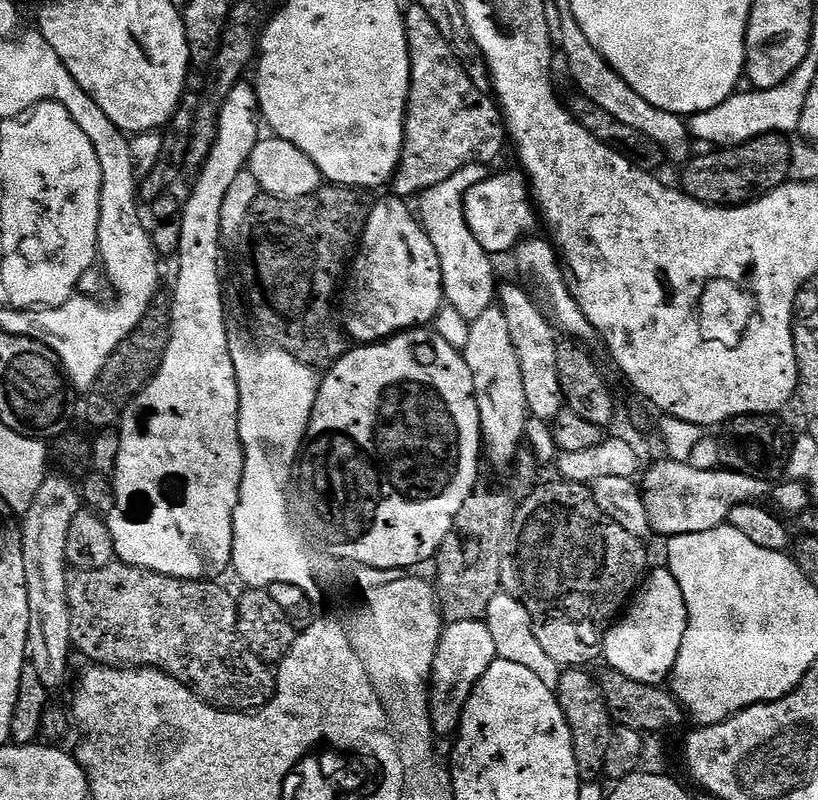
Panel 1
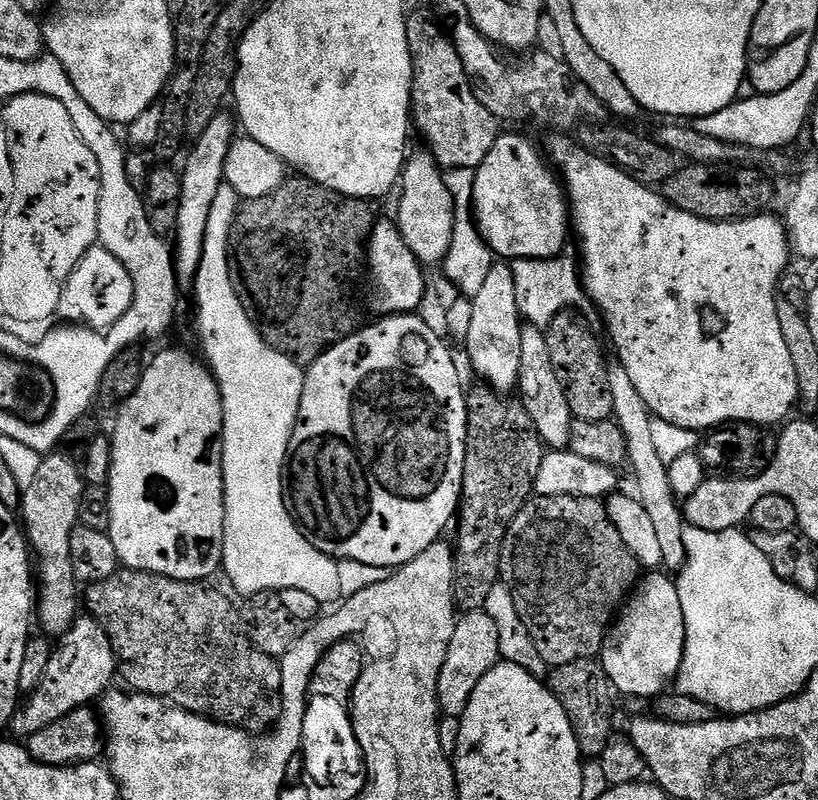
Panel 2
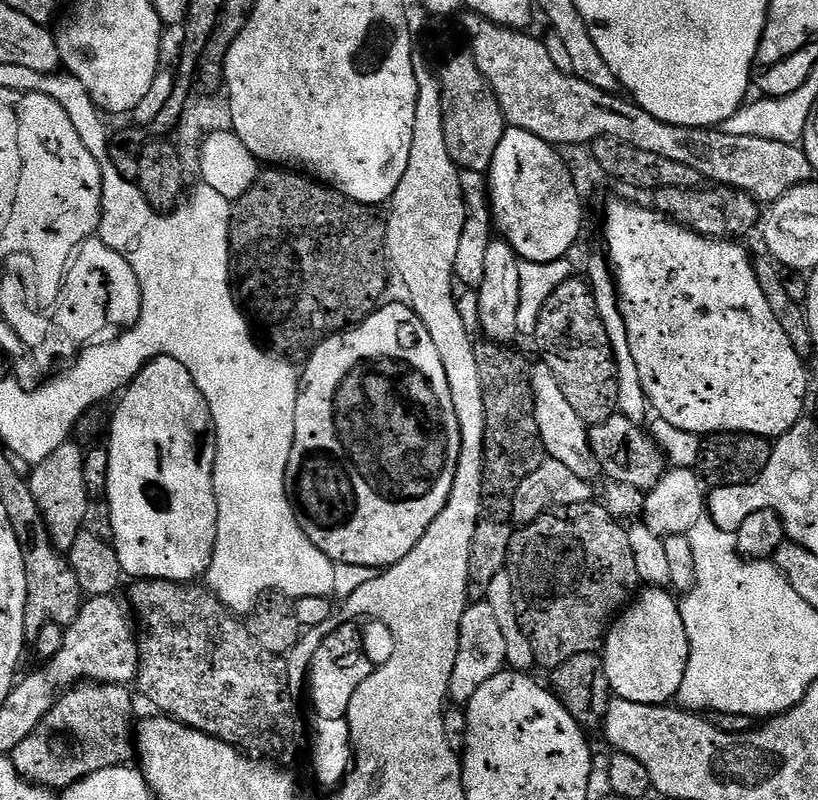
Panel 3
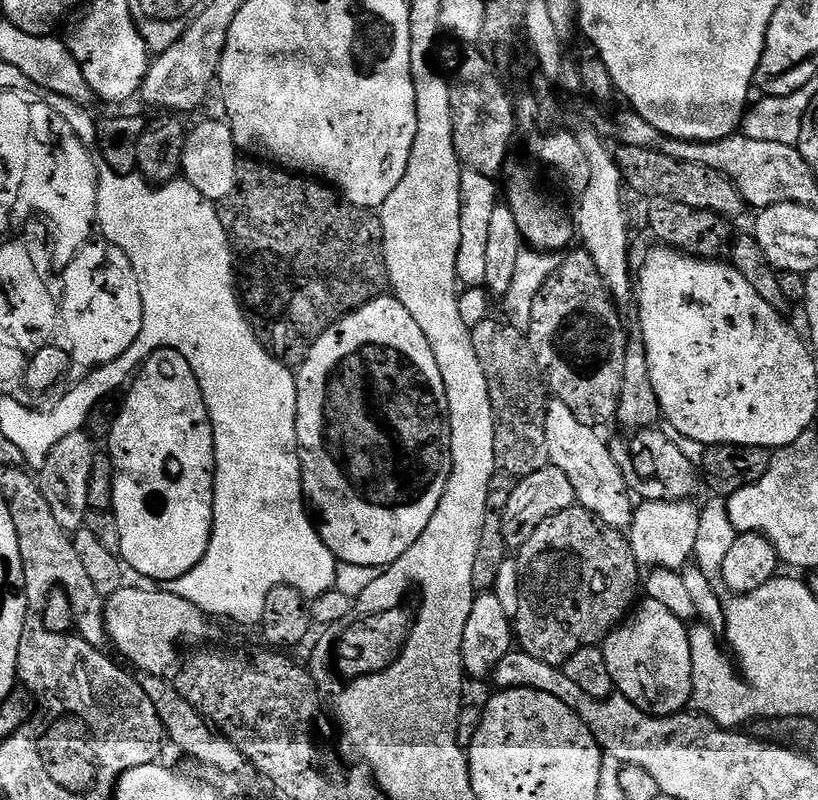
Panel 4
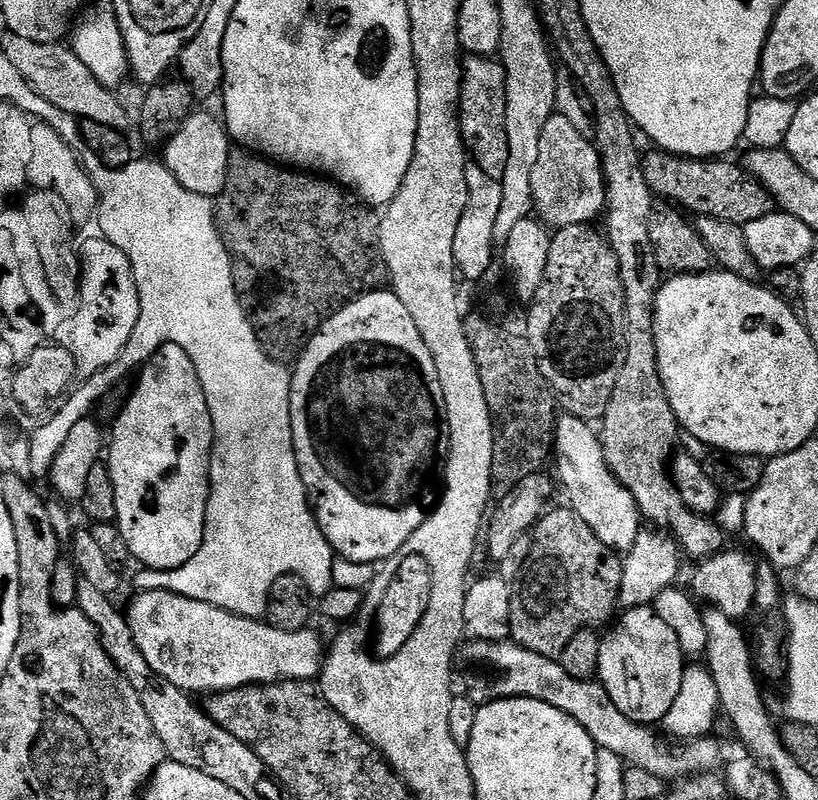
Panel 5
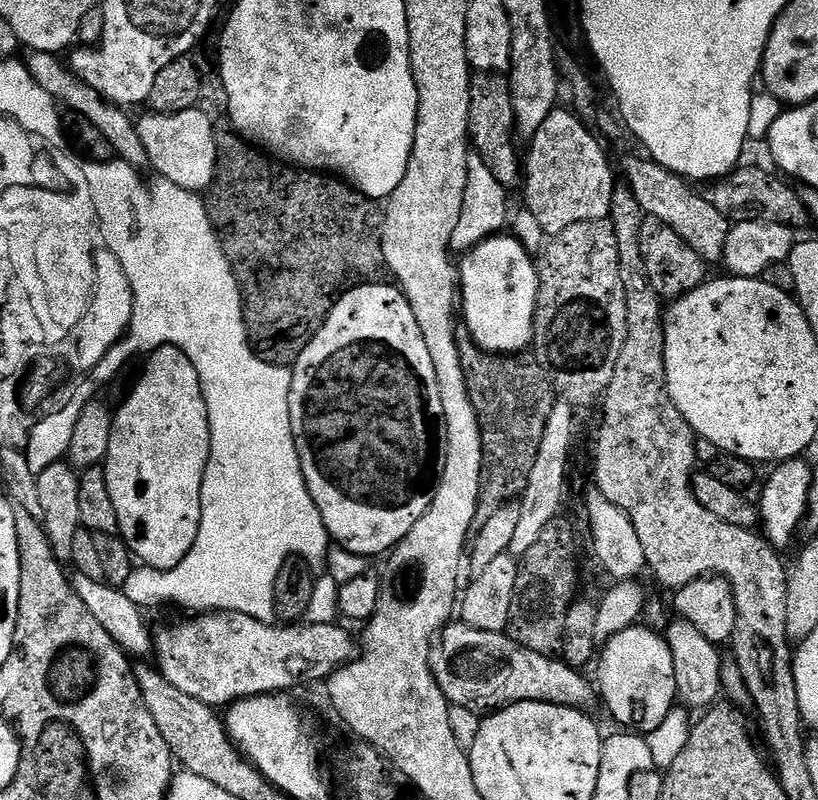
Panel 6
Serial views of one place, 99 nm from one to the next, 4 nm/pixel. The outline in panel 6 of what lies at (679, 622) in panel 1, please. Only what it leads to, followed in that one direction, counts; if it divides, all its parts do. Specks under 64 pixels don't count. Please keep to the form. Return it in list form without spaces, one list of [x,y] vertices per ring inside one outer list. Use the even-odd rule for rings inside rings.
[[[652,626],[626,629],[603,643],[598,652],[600,669],[597,670],[595,679],[602,693],[602,700],[612,707],[612,716],[620,723],[619,727],[636,734],[658,730],[658,726],[666,722],[678,700],[674,658],[670,654],[667,639],[656,632],[659,631]]]

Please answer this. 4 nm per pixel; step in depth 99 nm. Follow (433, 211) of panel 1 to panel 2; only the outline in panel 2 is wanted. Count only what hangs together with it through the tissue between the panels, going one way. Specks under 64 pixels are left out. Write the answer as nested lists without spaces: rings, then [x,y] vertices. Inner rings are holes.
[[[450,168],[444,172],[444,185],[446,190],[450,190],[454,215],[452,218],[452,237],[450,238],[450,246],[444,254],[442,269],[444,268],[445,278],[457,288],[456,292],[461,297],[467,298],[476,296],[478,290],[482,290],[494,263],[494,253],[482,238],[480,228],[476,225],[476,213],[472,207],[475,181],[475,168]]]

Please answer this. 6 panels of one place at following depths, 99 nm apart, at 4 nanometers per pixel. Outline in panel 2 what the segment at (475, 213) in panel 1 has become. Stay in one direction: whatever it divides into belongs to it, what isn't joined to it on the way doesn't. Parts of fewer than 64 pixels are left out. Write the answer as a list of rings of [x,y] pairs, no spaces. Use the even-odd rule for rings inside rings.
[[[508,132],[505,136],[503,133],[497,135],[494,150],[490,150],[490,154],[486,154],[484,161],[476,168],[472,203],[476,225],[493,253],[508,262],[557,257],[565,251],[563,248],[568,236],[570,240],[570,205],[566,189],[561,177],[550,167],[545,153],[541,149],[540,152],[526,137],[516,132]]]

